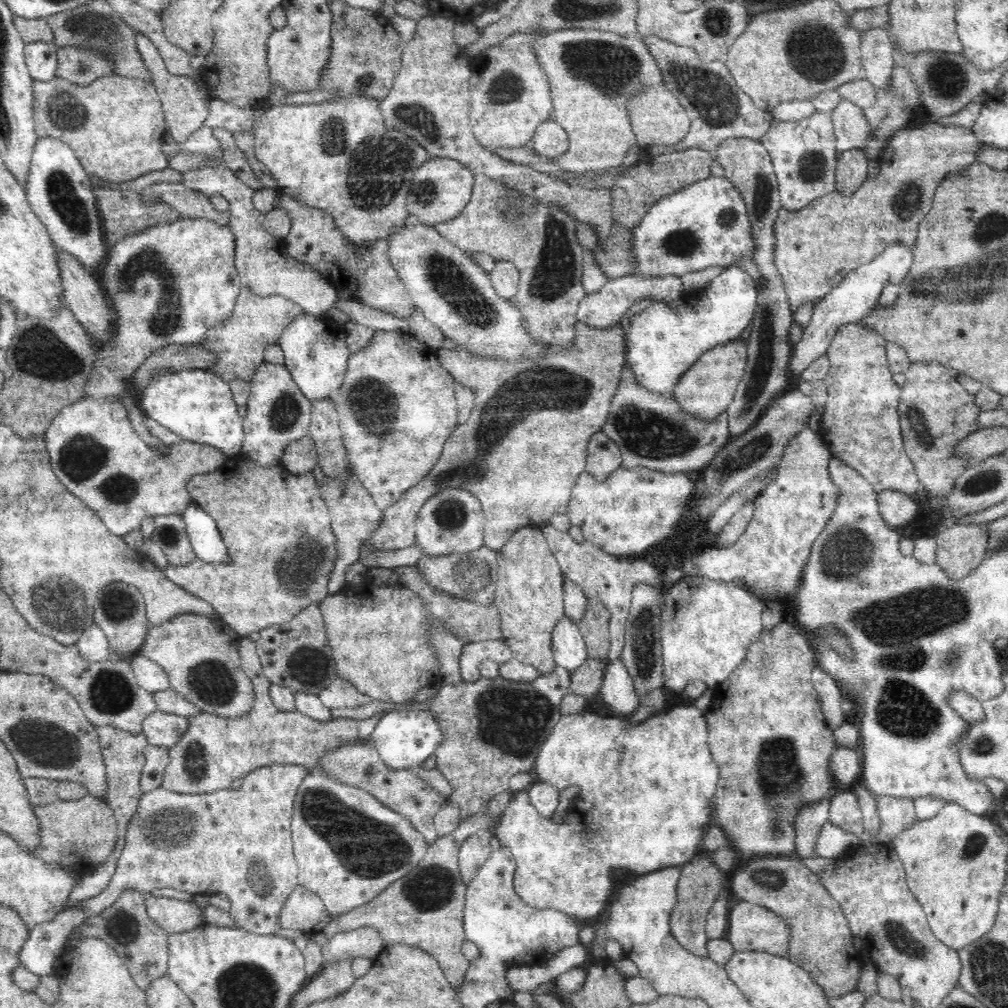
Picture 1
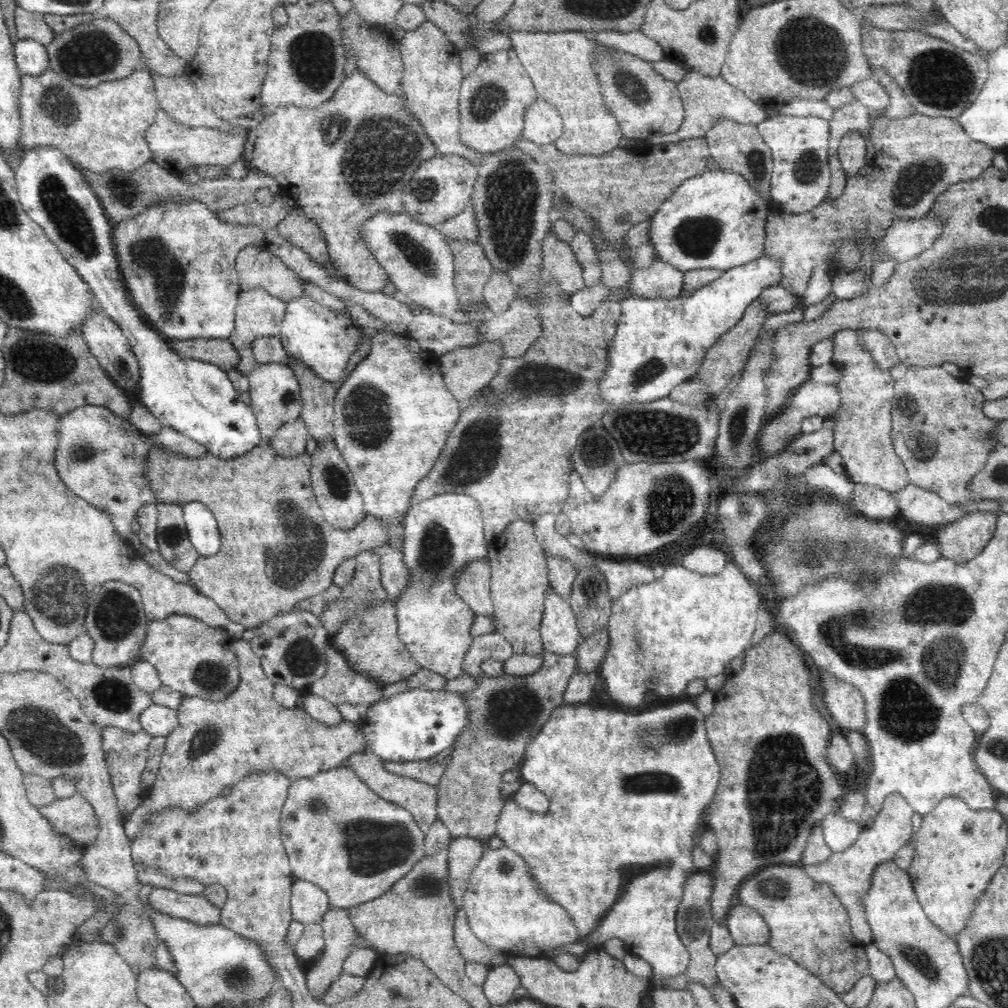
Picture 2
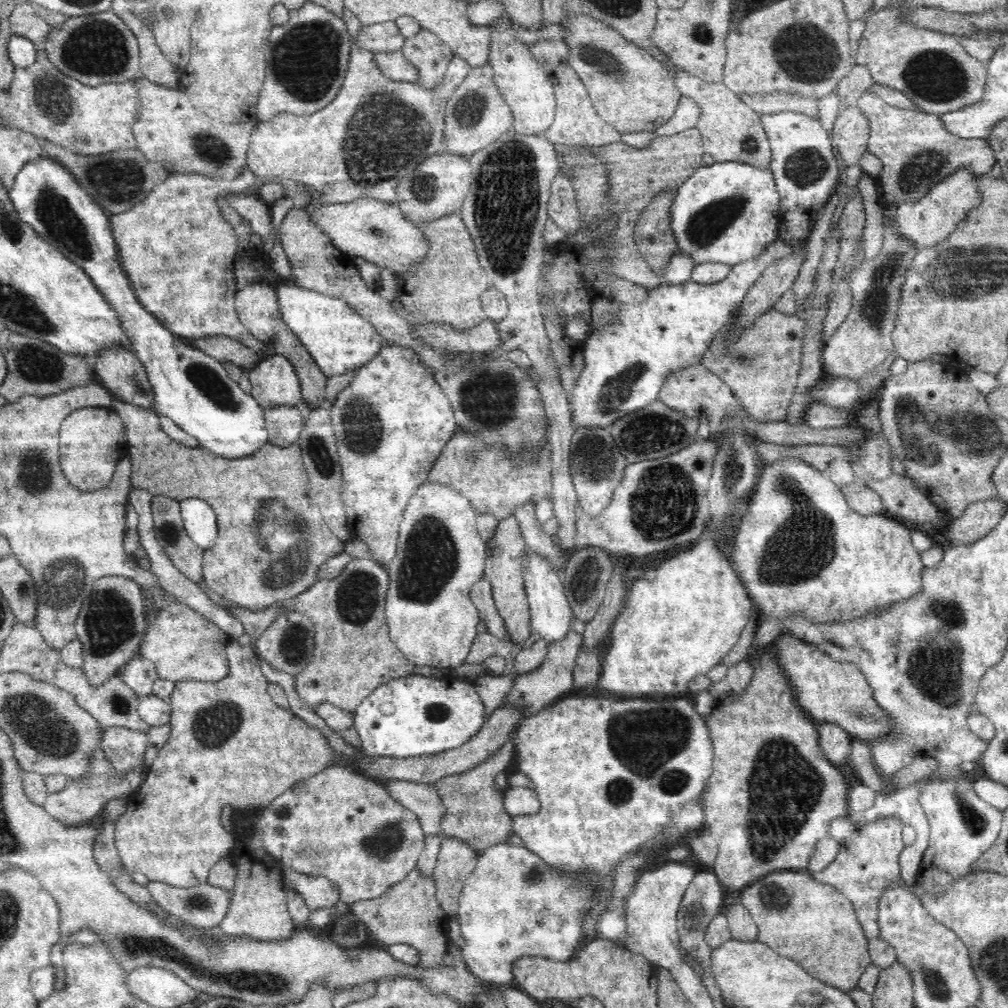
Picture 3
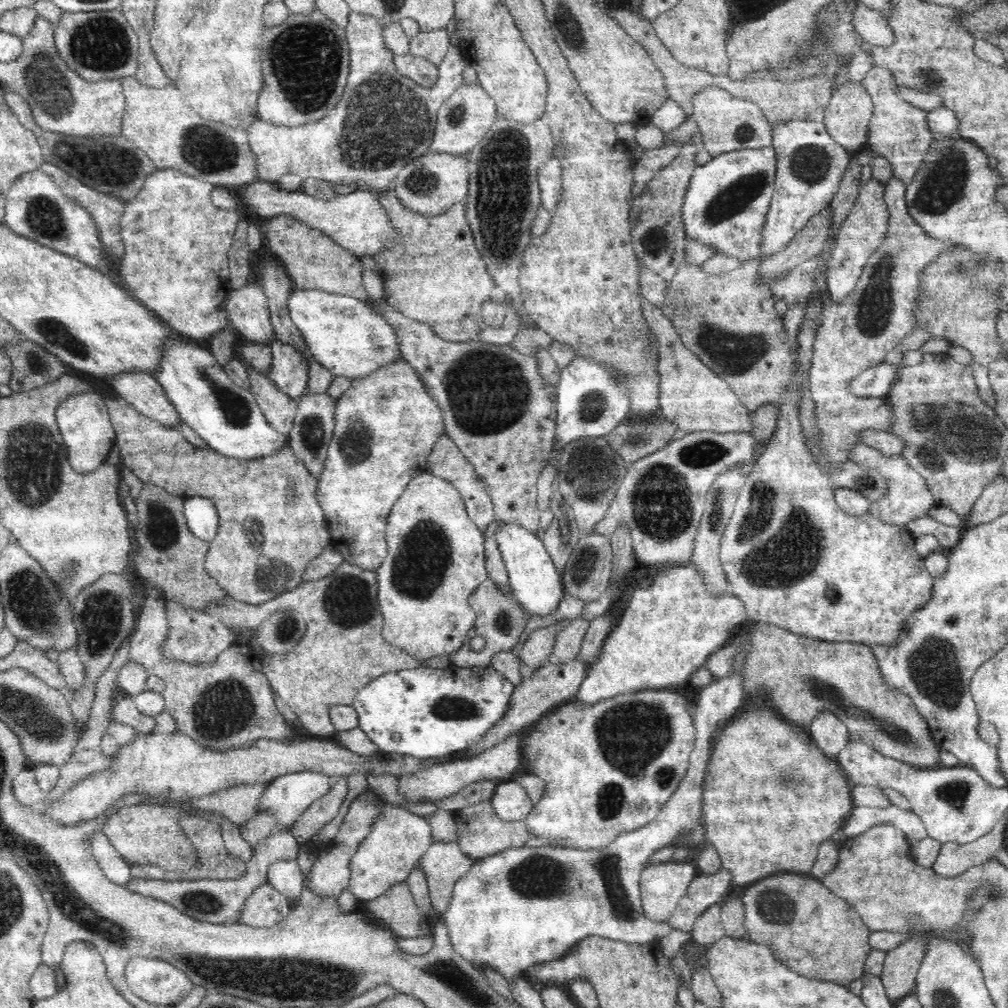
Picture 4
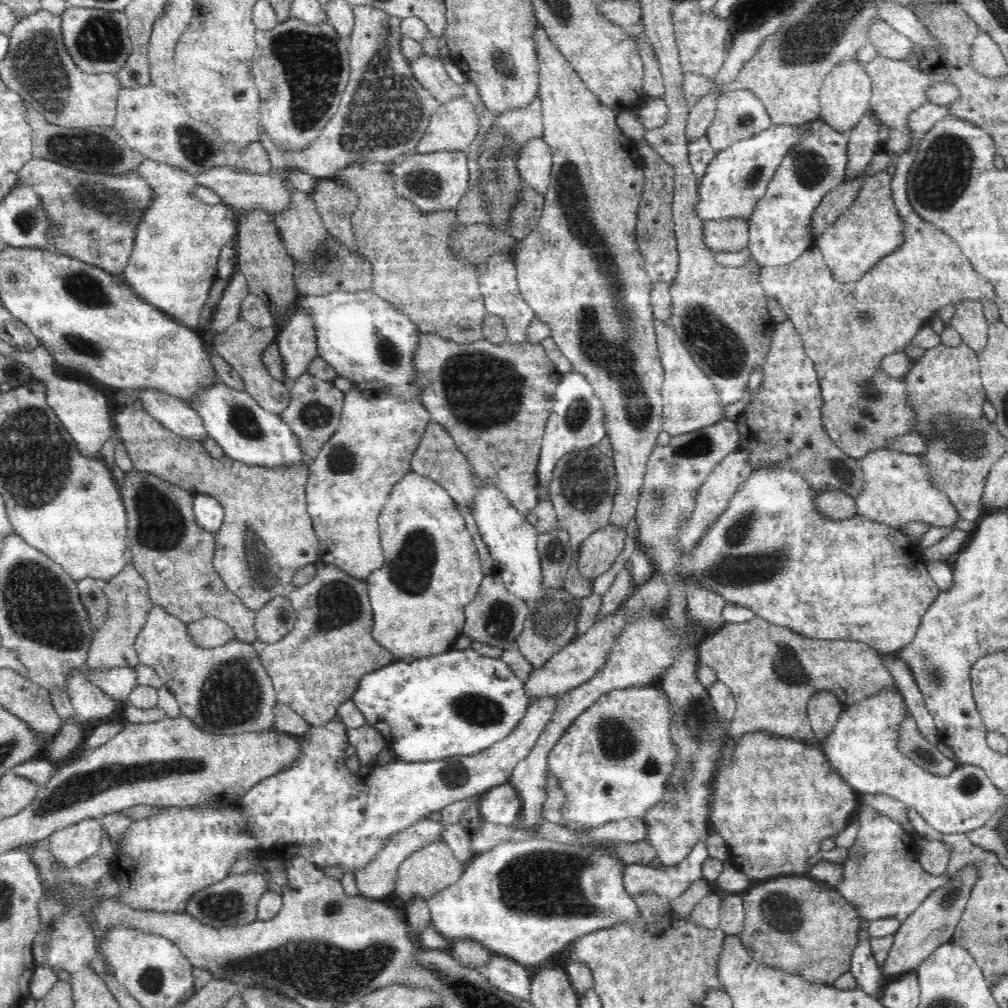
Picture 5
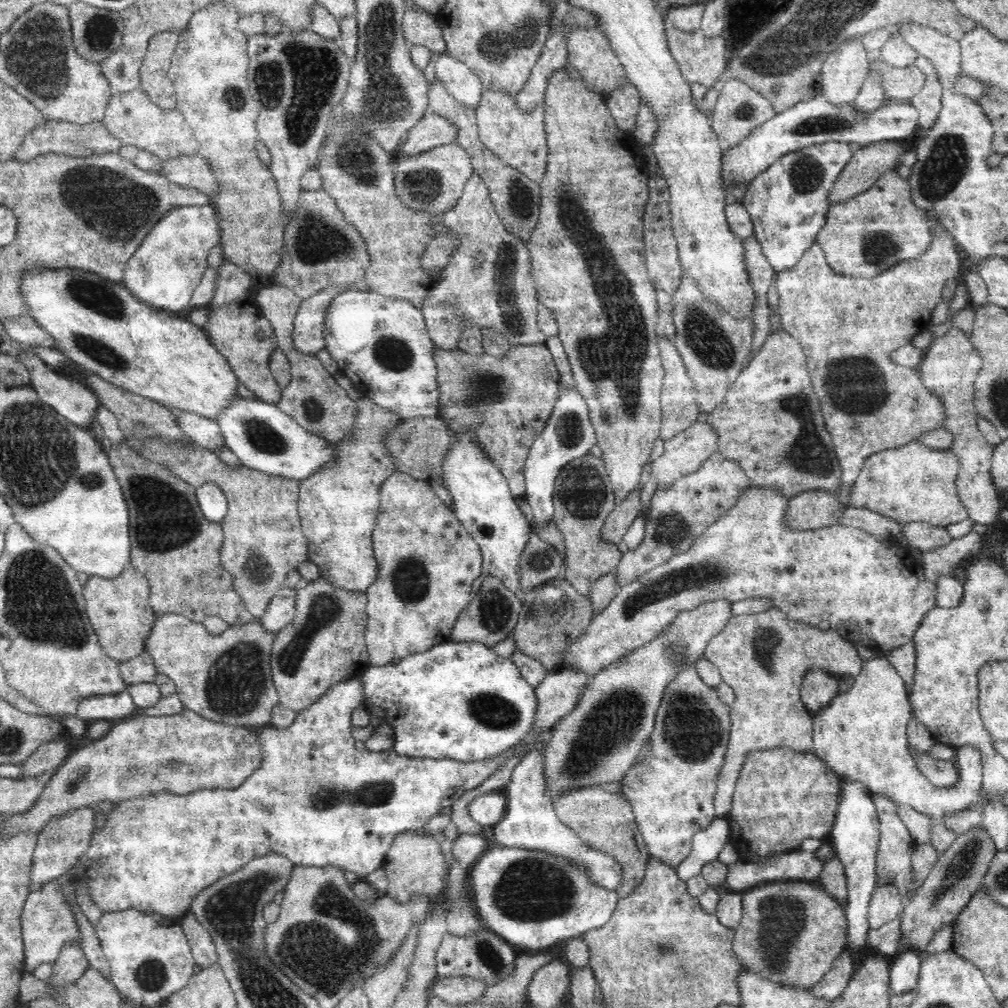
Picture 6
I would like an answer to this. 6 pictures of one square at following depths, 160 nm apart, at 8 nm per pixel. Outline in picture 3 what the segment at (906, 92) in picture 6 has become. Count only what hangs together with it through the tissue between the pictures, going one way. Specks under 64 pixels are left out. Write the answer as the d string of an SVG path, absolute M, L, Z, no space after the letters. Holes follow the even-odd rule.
M869 88L857 100L857 107L867 116L870 134L867 151L883 162L882 172L875 178L880 202L902 204L918 202L934 184L967 166L974 174L982 175L992 170L996 155L990 143L982 138L963 139L950 134L942 119L934 113L898 108L882 100Z

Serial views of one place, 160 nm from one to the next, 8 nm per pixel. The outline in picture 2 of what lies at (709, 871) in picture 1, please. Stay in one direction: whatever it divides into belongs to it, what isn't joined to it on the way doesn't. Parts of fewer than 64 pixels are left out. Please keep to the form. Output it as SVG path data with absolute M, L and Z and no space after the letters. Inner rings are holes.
M698 872L692 873L684 883L683 897L677 908L677 931L681 941L690 952L690 966L686 972L686 980L696 980L704 985L715 985L717 972L715 969L717 956L710 948L711 928L713 916L711 915L711 896L713 893L713 877Z

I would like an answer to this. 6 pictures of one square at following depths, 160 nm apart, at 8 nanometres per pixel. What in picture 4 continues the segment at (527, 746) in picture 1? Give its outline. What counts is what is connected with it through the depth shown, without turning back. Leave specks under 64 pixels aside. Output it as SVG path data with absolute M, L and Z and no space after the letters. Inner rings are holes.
M581 615L570 624L557 632L553 651L548 657L547 664L566 664L577 658L590 621L582 619ZM491 804L474 805L471 809L456 811L453 815L457 826L459 848L470 859L480 860L508 848L524 846L526 840L532 837L524 820L506 822L498 818Z

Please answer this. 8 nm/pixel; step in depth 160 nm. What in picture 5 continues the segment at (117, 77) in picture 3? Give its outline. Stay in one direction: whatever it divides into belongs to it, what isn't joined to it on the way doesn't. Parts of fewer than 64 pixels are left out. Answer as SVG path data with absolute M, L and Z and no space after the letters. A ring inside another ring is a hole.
M68 6L61 14L64 44L77 67L90 74L116 73L124 68L133 48L128 25L124 11Z

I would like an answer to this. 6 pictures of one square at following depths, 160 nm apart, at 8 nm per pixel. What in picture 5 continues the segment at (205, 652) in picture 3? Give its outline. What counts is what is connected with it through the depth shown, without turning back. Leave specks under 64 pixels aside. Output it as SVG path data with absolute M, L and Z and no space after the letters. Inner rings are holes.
M207 616L202 620L187 623L191 639L200 648L216 648L235 639L235 632L223 620Z

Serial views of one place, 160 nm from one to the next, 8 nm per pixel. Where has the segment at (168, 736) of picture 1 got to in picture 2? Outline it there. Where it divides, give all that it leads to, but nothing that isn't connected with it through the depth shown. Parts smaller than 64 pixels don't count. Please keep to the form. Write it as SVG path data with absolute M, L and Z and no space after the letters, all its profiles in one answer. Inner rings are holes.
M152 702L140 721L143 731L150 737L168 737L179 726L178 711Z

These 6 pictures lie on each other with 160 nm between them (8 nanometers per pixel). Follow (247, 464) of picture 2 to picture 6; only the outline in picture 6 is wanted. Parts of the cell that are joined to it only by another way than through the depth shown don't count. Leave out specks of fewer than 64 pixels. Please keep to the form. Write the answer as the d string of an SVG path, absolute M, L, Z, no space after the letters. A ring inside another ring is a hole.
M128 435L126 441L140 456L165 466L195 489L213 482L223 490L228 508L227 516L221 522L224 540L220 560L233 576L233 589L241 596L248 611L256 618L262 616L276 591L284 587L288 572L308 560L308 541L298 510L300 481L267 475L248 469L244 464L230 466L222 462L216 452L188 441L144 440L138 435Z

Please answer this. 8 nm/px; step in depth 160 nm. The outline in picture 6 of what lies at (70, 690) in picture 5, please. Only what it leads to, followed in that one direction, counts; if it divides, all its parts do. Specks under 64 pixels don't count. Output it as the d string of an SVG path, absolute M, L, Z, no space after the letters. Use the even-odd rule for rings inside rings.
M128 690L115 695L90 695L79 700L77 718L83 721L108 721L133 716L136 709Z

